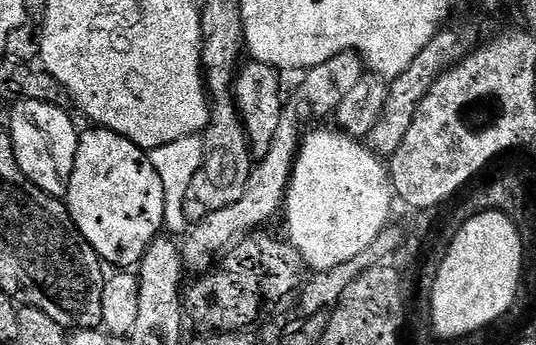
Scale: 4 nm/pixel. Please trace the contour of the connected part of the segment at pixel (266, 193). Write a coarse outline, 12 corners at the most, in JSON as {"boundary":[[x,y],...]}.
{"boundary":[[353,52],[305,72],[268,155],[242,197],[212,211],[181,244],[207,272],[285,202],[299,119],[335,114],[360,80]]}

